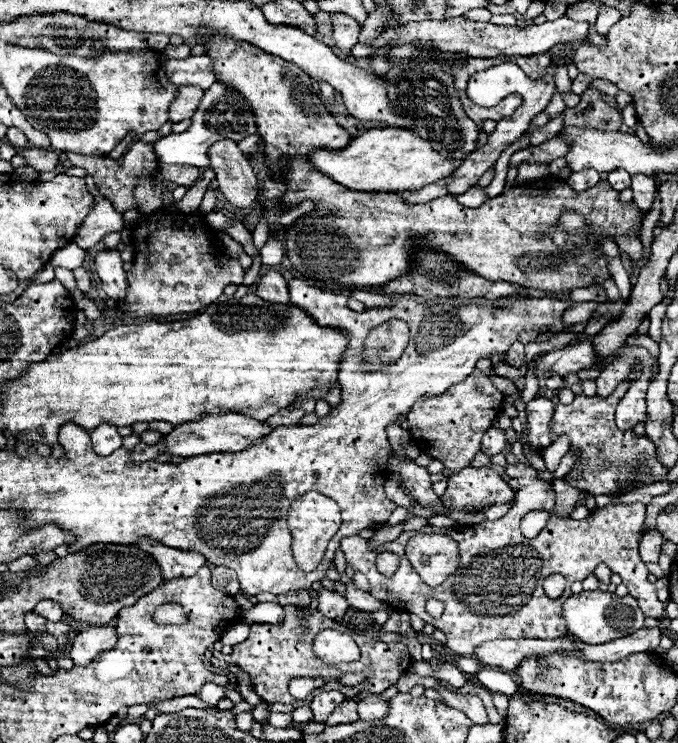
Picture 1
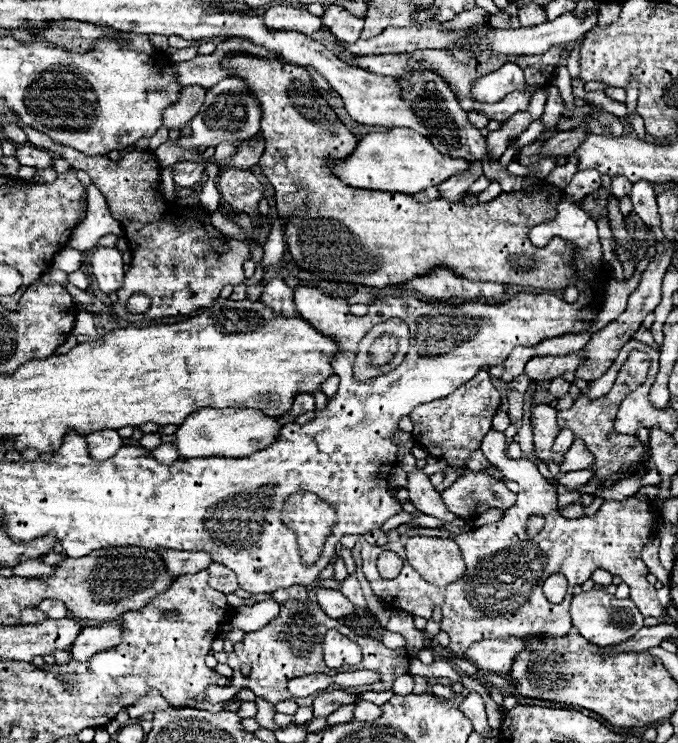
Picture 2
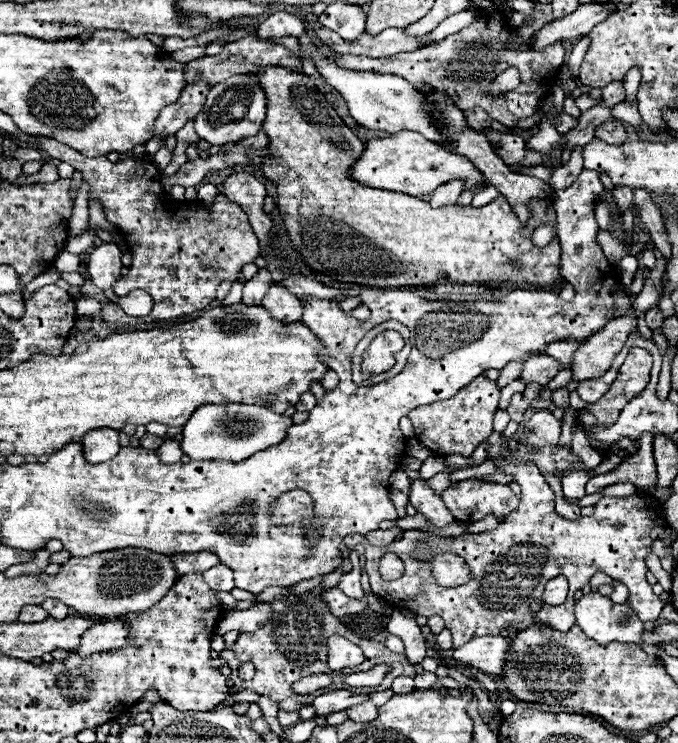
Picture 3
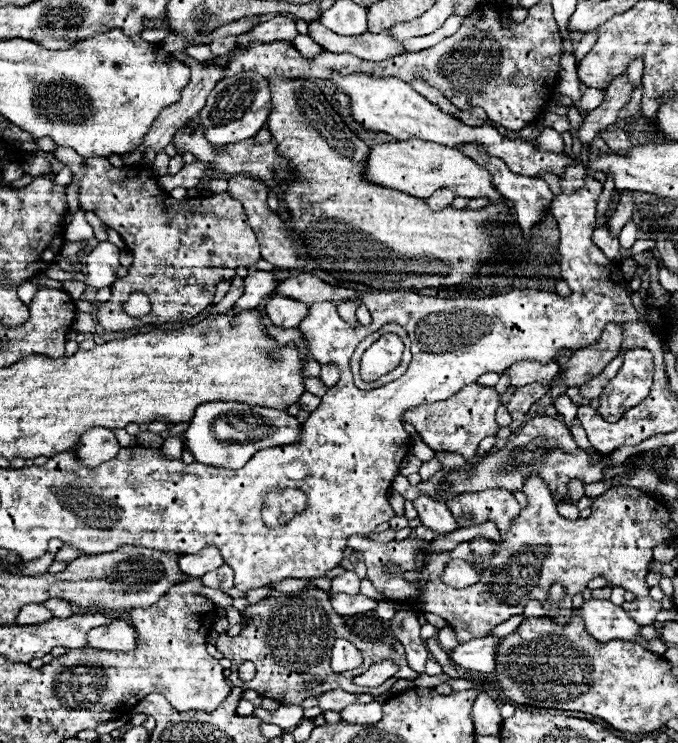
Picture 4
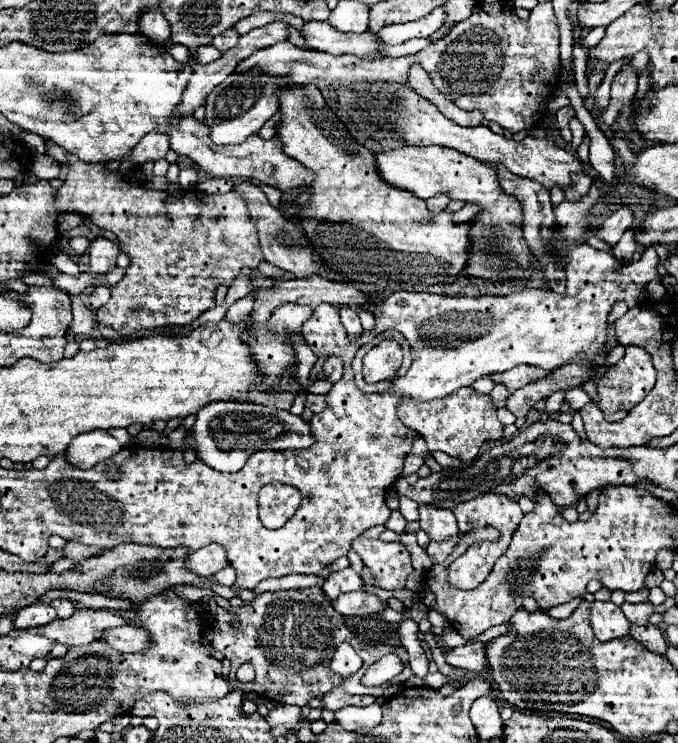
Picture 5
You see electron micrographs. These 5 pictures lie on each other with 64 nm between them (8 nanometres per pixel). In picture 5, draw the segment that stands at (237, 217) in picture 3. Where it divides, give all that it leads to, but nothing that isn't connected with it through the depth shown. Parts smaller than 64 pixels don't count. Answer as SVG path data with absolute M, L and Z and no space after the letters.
M70 154L70 168L64 186L56 194L56 212L70 214L78 212L90 216L92 222L102 228L110 230L120 240L120 250L130 258L130 266L124 272L124 278L110 288L112 296L108 304L98 310L98 320L122 336L132 336L138 330L178 324L186 326L194 322L200 314L214 308L214 294L218 286L230 286L234 278L240 274L242 268L258 268L264 262L258 232L246 208L246 200L236 194L202 194L197 191L187 191L182 196L174 196L162 190L144 190L128 188L116 174L106 174L104 164L84 164Z

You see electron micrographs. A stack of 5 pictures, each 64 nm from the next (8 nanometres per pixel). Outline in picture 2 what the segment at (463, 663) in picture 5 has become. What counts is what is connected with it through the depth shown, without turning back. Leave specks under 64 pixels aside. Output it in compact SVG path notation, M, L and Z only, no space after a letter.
M492 638L472 644L462 658L474 662L480 670L490 674L506 674L514 662L514 656L524 648L520 638Z

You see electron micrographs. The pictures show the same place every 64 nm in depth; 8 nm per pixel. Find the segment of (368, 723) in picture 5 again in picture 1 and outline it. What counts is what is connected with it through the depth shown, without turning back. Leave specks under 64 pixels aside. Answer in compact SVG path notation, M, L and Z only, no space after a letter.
M370 696L358 702L358 716L360 720L380 720L388 716L388 702L380 700L378 696Z

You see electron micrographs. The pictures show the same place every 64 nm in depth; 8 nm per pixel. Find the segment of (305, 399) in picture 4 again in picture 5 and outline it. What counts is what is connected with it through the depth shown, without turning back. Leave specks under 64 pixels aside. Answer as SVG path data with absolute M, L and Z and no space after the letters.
M308 394L306 396L306 408L312 410L314 414L326 410L326 398L322 394Z

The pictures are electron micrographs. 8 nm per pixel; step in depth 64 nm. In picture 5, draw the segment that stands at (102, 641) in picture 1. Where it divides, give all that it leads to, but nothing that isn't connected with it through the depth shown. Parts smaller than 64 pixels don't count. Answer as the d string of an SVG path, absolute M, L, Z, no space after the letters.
M130 624L120 626L120 628L112 630L112 632L106 632L102 636L102 640L108 642L112 648L116 648L120 652L128 652L128 654L146 650L146 648L150 648L150 642L152 642L144 628L130 626Z

